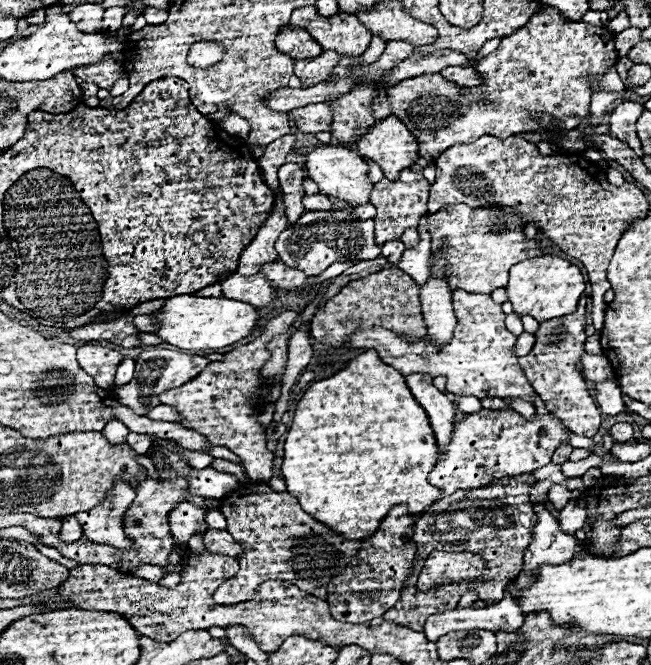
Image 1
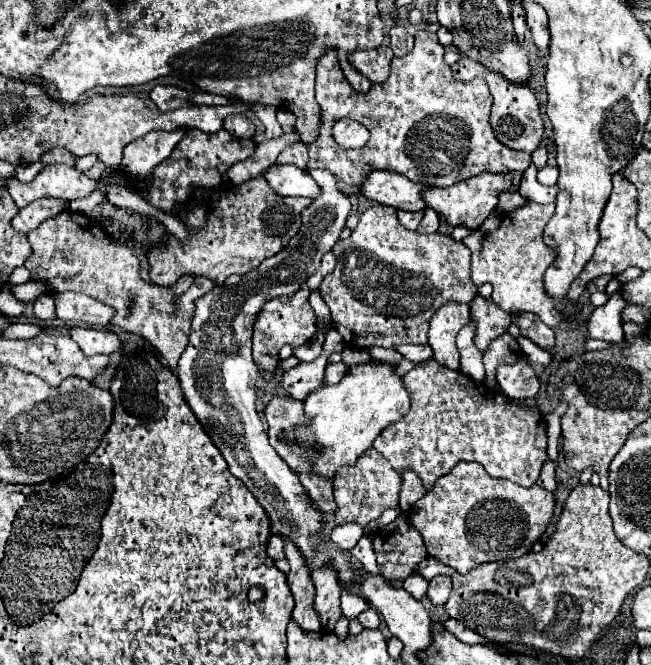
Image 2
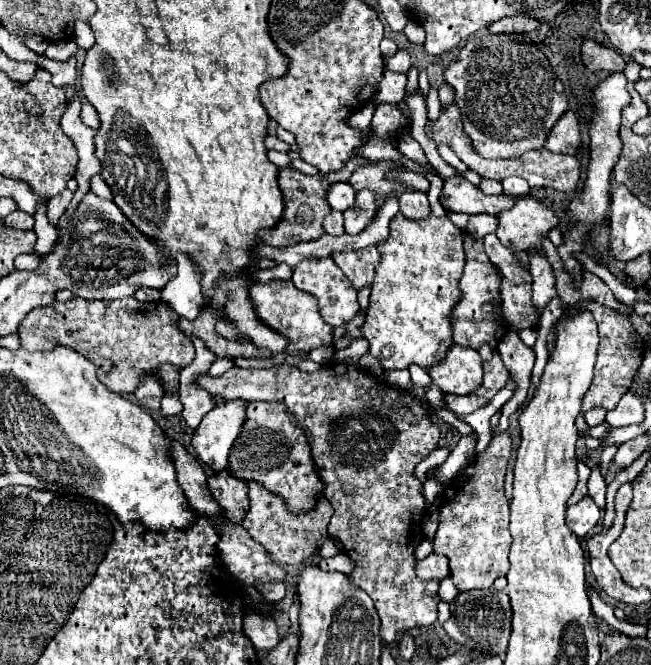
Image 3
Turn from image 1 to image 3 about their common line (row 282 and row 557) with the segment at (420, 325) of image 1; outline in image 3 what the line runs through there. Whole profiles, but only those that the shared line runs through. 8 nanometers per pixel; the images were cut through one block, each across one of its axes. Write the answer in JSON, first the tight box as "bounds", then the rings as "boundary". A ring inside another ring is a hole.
{"bounds":[198,362,440,644],"boundary":[[[286,362],[264,370],[232,368],[220,378],[212,378],[208,374],[198,376],[198,386],[210,394],[222,394],[228,400],[284,402],[300,428],[304,428],[318,474],[326,482],[324,496],[334,508],[334,516],[328,524],[328,536],[338,540],[344,554],[356,562],[356,568],[348,574],[348,578],[374,600],[374,608],[380,616],[380,636],[388,644],[394,644],[394,636],[400,632],[436,622],[440,580],[420,580],[414,572],[414,550],[422,542],[420,518],[426,508],[422,482],[414,476],[414,468],[438,448],[440,440],[440,428],[434,422],[434,412],[428,408],[426,400],[406,390],[382,384],[378,386],[372,376],[362,374],[360,366],[346,362],[328,362],[312,374],[288,366]]]}

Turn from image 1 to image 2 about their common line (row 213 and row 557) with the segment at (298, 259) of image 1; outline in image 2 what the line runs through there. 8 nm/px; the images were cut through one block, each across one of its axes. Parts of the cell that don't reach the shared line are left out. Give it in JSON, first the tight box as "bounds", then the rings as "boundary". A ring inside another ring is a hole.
{"bounds":[178,170,362,580],"boundary":[[[310,170],[310,176],[322,188],[322,196],[316,198],[302,212],[302,228],[288,242],[288,246],[276,256],[264,260],[258,268],[244,276],[230,276],[224,284],[214,286],[212,292],[196,300],[196,312],[190,328],[190,344],[178,362],[178,378],[188,406],[196,414],[198,422],[210,434],[216,448],[222,452],[228,468],[238,476],[246,488],[256,496],[270,516],[272,532],[288,538],[300,548],[308,568],[318,568],[330,562],[338,570],[338,580],[356,580],[362,564],[350,554],[330,550],[324,542],[320,546],[310,544],[310,534],[322,530],[322,516],[310,506],[308,494],[300,484],[296,472],[284,464],[284,460],[270,446],[264,426],[254,408],[256,392],[254,384],[260,378],[260,370],[252,360],[252,326],[260,308],[274,296],[298,292],[320,266],[322,256],[336,244],[344,222],[350,214],[350,200],[338,190],[336,178],[328,170]]]}

